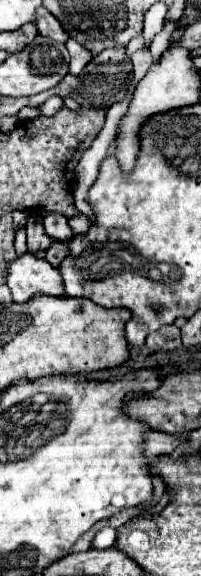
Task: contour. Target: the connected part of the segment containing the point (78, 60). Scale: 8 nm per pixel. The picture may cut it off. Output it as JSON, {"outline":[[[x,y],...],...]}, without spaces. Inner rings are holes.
{"outline":[[[73,39],[67,41],[67,49],[69,49],[69,55],[71,55],[69,73],[71,75],[79,75],[83,71],[83,67],[93,59],[93,55],[87,53],[87,49],[83,45],[79,45],[77,41],[73,41]]]}

